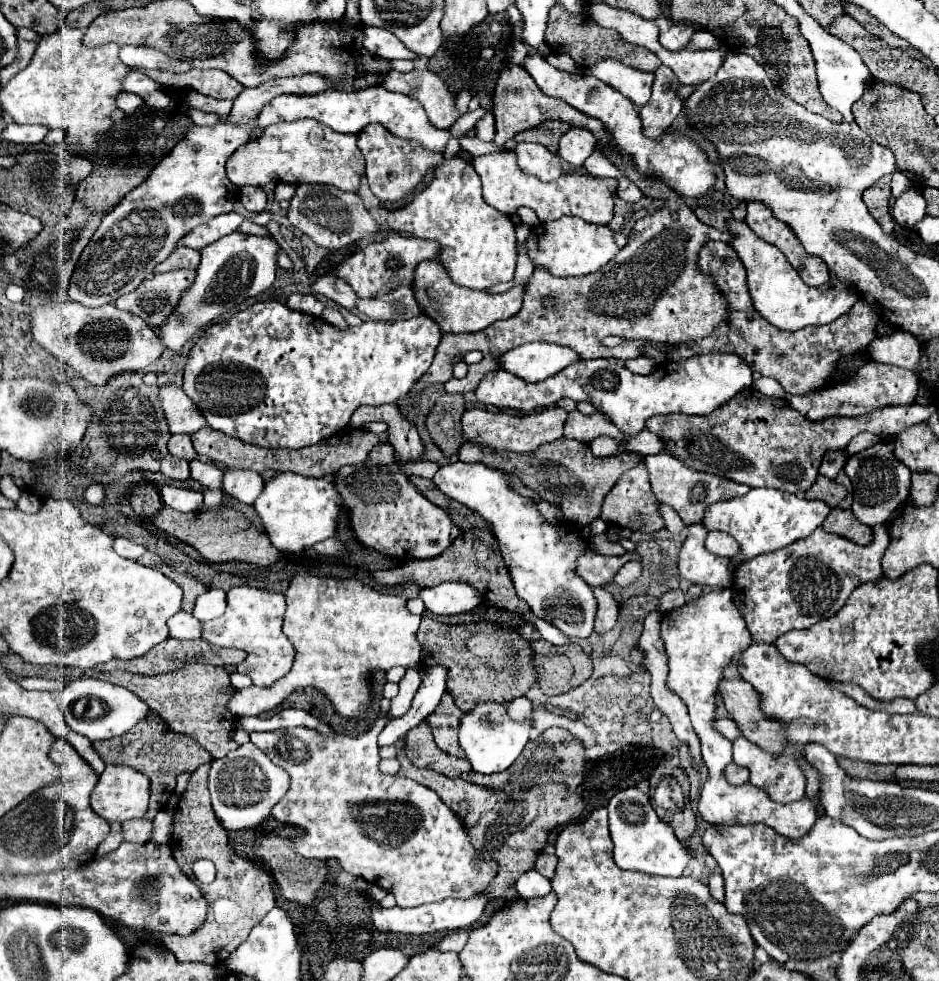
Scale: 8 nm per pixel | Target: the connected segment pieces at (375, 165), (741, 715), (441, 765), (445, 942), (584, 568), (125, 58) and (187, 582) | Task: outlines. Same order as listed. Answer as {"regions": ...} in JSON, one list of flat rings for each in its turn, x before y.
{"regions":[[[373,123,367,125,359,135,357,135,357,145,365,157,365,175,369,179,369,187,375,197,381,201,399,201,407,193,411,193,417,183,423,181,425,173,435,167,439,161,443,161,441,153,429,151,421,147,421,143,415,141,401,141,399,137,391,135,383,125]],[[721,679,719,695,723,697,727,713,747,739,751,739,761,749,767,749,769,753,781,753,787,747,787,739,781,735,783,725,779,725,779,721,769,721,763,717,757,701,759,695,747,681]],[[421,723,419,727,411,729,405,735,405,743,407,743,407,757,415,767,427,767,451,779,459,777,461,773,471,771,471,765,467,759,451,757,435,745,427,723]],[[461,929,461,931,451,931,451,933,447,933,441,941,433,943,431,947,437,949,437,951,455,951,455,953,459,953,461,947,463,947,465,941,467,941,467,935,469,935,469,933,467,933,465,929]],[[585,549,585,553,581,553,577,557,577,575,583,577,583,581,587,585,593,587,603,587,607,583,613,581,613,575,627,563,633,559,641,559,641,555,637,551,627,551,621,557,607,557,607,555,599,555,593,549]],[[133,45,121,47,121,61,137,69,161,69,169,73,191,71,191,65,187,65,187,61,177,61,155,49,143,49,143,47,133,47]],[[171,571,167,577,171,577,171,579,183,589,183,609,185,609,185,611,191,611,193,605,195,605,195,599,197,599,203,591,207,591,207,587,205,587,201,581,193,579,193,577,187,577,187,575,183,575,183,573,173,573,173,571]]]}

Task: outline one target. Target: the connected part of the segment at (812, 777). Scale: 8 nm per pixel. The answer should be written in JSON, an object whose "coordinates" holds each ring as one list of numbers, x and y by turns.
{"coordinates":[[803,761,803,771,805,771,805,777,807,777,807,795,817,795,819,775,815,773,815,769,811,769,811,765,807,765,807,761]]}

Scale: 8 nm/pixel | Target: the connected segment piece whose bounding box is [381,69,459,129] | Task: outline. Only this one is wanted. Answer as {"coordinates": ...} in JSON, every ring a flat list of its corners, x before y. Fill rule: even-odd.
{"coordinates":[[415,69,409,73,389,71,387,77,383,77,381,85,387,91,417,99,423,105,431,125,435,125,437,129,449,129,459,119,459,113,455,109,455,95,447,89,441,77,427,69]]}

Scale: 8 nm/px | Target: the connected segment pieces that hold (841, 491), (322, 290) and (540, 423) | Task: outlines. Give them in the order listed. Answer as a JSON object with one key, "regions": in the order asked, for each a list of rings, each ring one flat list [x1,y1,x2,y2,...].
{"regions":[[[819,475,815,485,805,493,807,499,821,499,821,501,827,501,831,507,839,507,841,501,845,499,845,495,847,495,847,491,843,485,831,481,823,475]],[[333,273,321,275,315,281,311,281,311,291,315,295,321,295,325,299,331,299,333,303,337,303,337,305,341,305,341,307,345,307,349,311,355,309,357,297,355,297,353,289,343,279,335,277]],[[477,407,466,409,462,415,463,438,471,443,479,443,499,451,515,451,515,453,529,453,543,443,553,443,563,437,563,423,565,423,565,409,549,407,543,413,531,415,507,415,507,413,489,413]]]}

